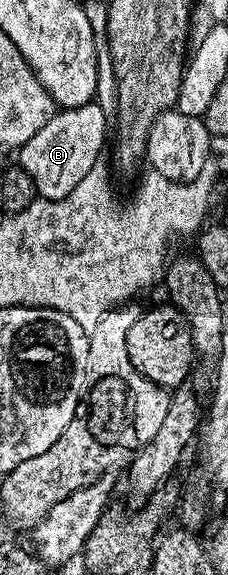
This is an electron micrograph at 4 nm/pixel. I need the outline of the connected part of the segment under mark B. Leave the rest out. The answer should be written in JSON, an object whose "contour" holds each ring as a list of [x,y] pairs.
{"contour":[[[93,100],[84,106],[70,110],[61,109],[53,113],[52,119],[18,151],[20,169],[34,180],[37,195],[48,198],[51,202],[62,200],[82,184],[86,172],[90,172],[101,161],[100,153],[104,150],[104,137],[110,134],[109,115]]]}

